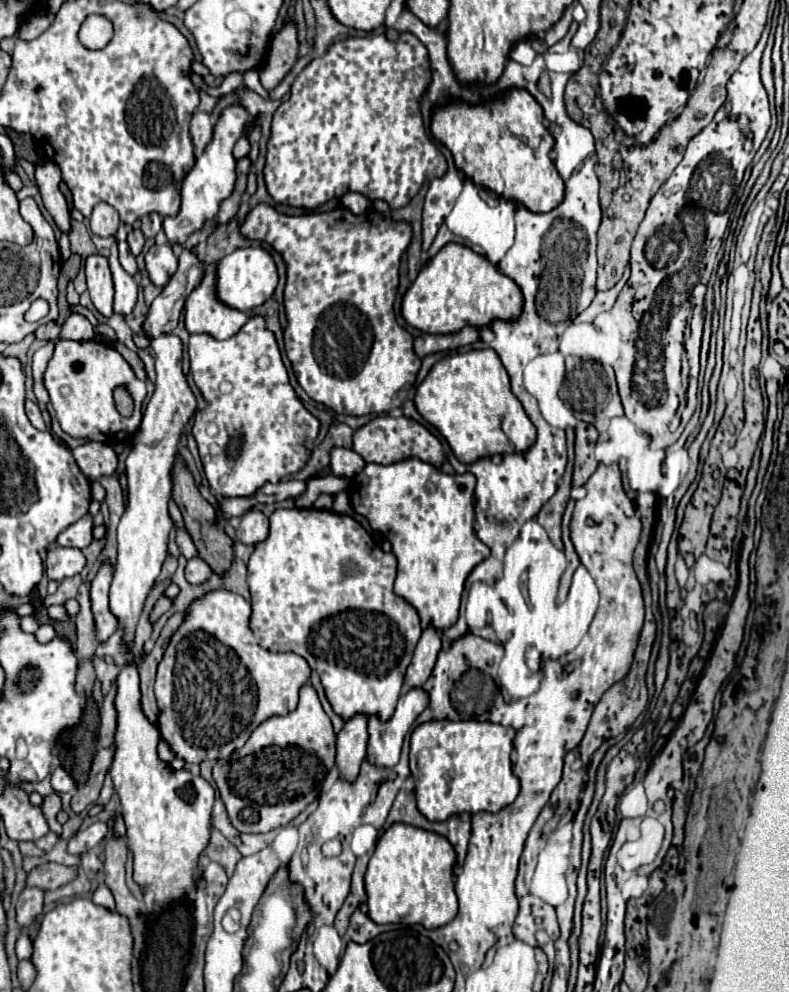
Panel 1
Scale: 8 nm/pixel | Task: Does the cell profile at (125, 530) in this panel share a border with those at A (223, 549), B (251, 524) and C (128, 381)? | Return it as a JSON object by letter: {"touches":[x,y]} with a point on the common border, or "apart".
{"A":{"touches":[170,475]},"B":"apart","C":{"touches":[138,428]}}

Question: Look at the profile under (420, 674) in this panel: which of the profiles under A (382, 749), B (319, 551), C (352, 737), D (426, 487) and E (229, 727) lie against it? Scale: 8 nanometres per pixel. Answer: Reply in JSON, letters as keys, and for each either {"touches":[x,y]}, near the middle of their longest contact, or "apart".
{"A":{"touches":[413,686]},"B":{"touches":[411,659]},"C":"apart","D":{"touches":[434,625]},"E":"apart"}

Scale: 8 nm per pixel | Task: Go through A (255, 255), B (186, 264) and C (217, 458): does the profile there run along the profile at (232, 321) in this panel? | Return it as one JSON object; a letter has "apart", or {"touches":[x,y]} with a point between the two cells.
{"A":{"touches":[220,298]},"B":{"touches":[193,289]},"C":{"touches":[222,339]}}

